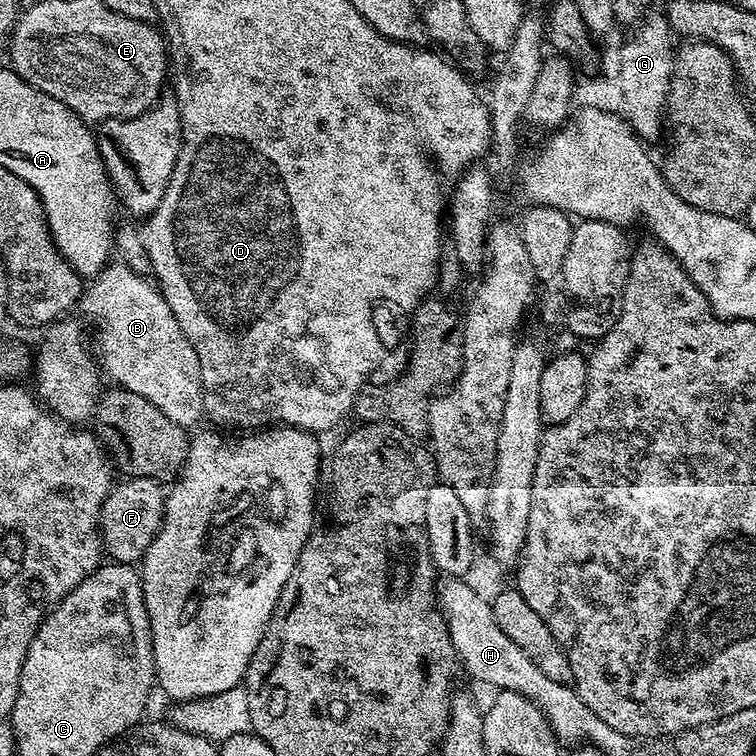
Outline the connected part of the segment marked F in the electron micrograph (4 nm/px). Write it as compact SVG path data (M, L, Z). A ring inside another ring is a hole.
M133 476L125 479L123 482L125 484L117 483L112 491L108 493L104 509L100 511L100 527L107 555L117 564L135 565L137 562L143 561L150 542L160 533L160 527L164 521L166 488L159 480L151 480L141 476Z

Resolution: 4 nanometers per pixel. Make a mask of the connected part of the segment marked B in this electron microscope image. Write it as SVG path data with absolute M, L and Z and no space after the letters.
M123 262L109 263L87 285L78 308L96 331L96 348L104 352L102 372L113 385L142 394L146 402L154 402L166 418L186 430L205 419L198 354L148 276L139 276Z

